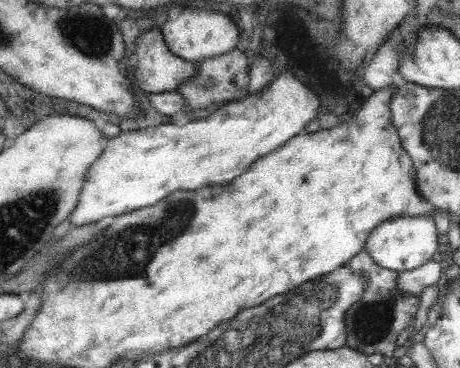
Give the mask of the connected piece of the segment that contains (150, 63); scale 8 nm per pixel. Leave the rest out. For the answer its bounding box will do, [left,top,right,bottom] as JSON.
[136,30,195,93]

